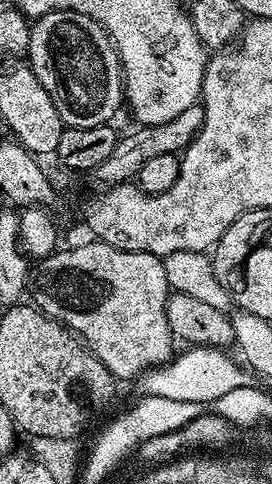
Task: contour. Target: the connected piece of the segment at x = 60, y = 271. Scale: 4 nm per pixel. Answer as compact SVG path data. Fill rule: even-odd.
M98 240L90 241L72 250L56 249L48 258L38 259L34 263L29 283L30 301L36 310L57 319L72 334L82 339L87 349L99 357L116 380L138 379L147 370L168 363L173 358L173 335L167 315L169 287L163 259L149 252L118 250Z

